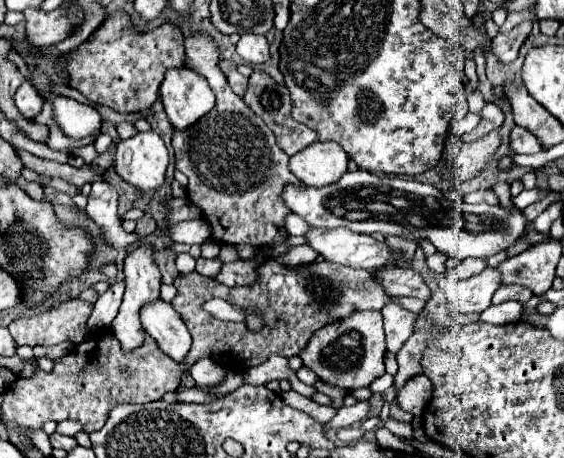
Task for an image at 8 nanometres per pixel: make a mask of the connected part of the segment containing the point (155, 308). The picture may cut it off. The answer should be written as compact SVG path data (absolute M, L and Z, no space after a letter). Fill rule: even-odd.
M157 299L157 303L153 301L141 307L141 325L169 357L183 361L191 347L191 335L171 303Z

